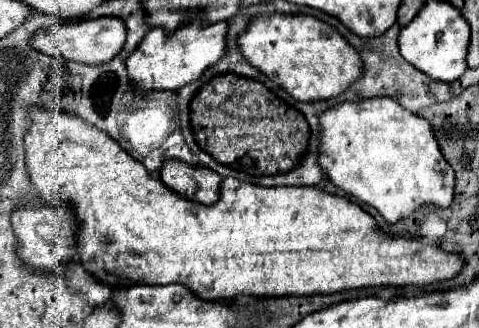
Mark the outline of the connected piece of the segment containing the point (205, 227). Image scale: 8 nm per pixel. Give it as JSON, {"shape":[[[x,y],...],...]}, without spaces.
{"shape":[[[29,107],[29,127],[25,133],[25,161],[27,171],[31,177],[31,183],[39,189],[41,199],[47,203],[71,207],[79,219],[79,233],[77,233],[77,261],[93,273],[103,285],[109,287],[129,287],[129,285],[169,285],[169,283],[181,283],[189,287],[191,291],[197,291],[197,295],[205,301],[215,299],[235,299],[237,295],[255,295],[255,297],[277,297],[277,295],[329,295],[337,291],[347,289],[361,289],[361,287],[409,287],[409,285],[433,285],[443,283],[459,275],[463,269],[463,259],[455,253],[447,253],[441,245],[429,245],[423,243],[419,237],[393,237],[381,231],[375,223],[375,219],[365,213],[357,203],[351,203],[347,197],[325,193],[317,187],[259,187],[251,183],[243,183],[235,177],[225,177],[223,191],[217,203],[213,205],[201,205],[191,203],[189,199],[183,199],[181,195],[173,193],[165,187],[165,183],[151,175],[139,161],[135,161],[129,153],[125,153],[105,131],[97,127],[89,127],[83,119],[77,119],[73,113],[55,113],[47,107]]]}

